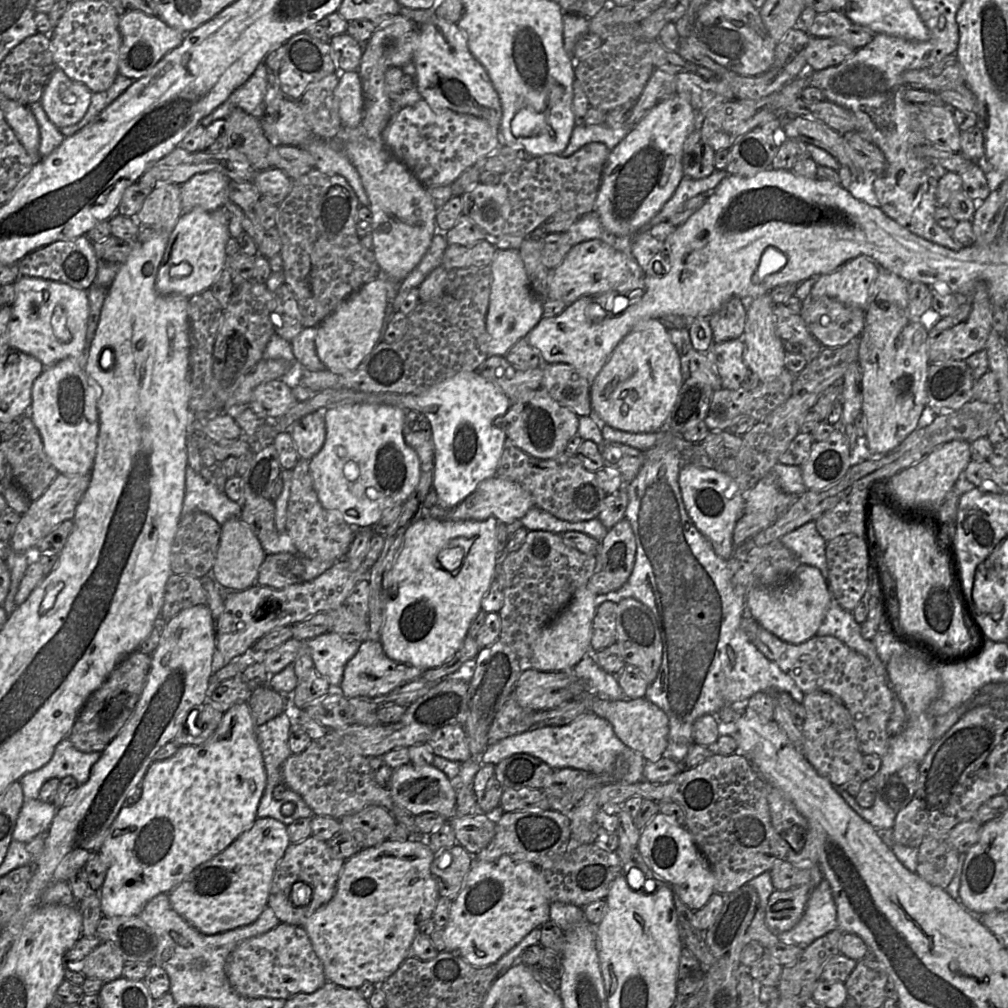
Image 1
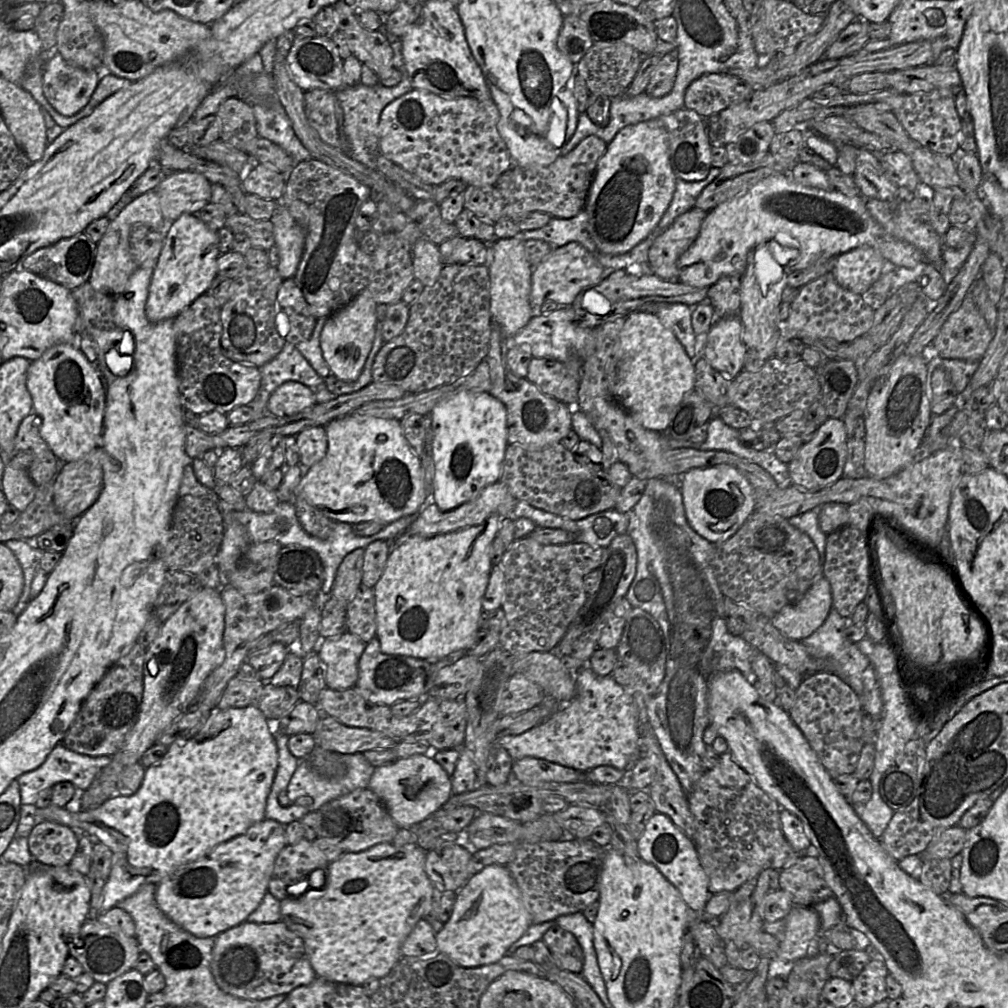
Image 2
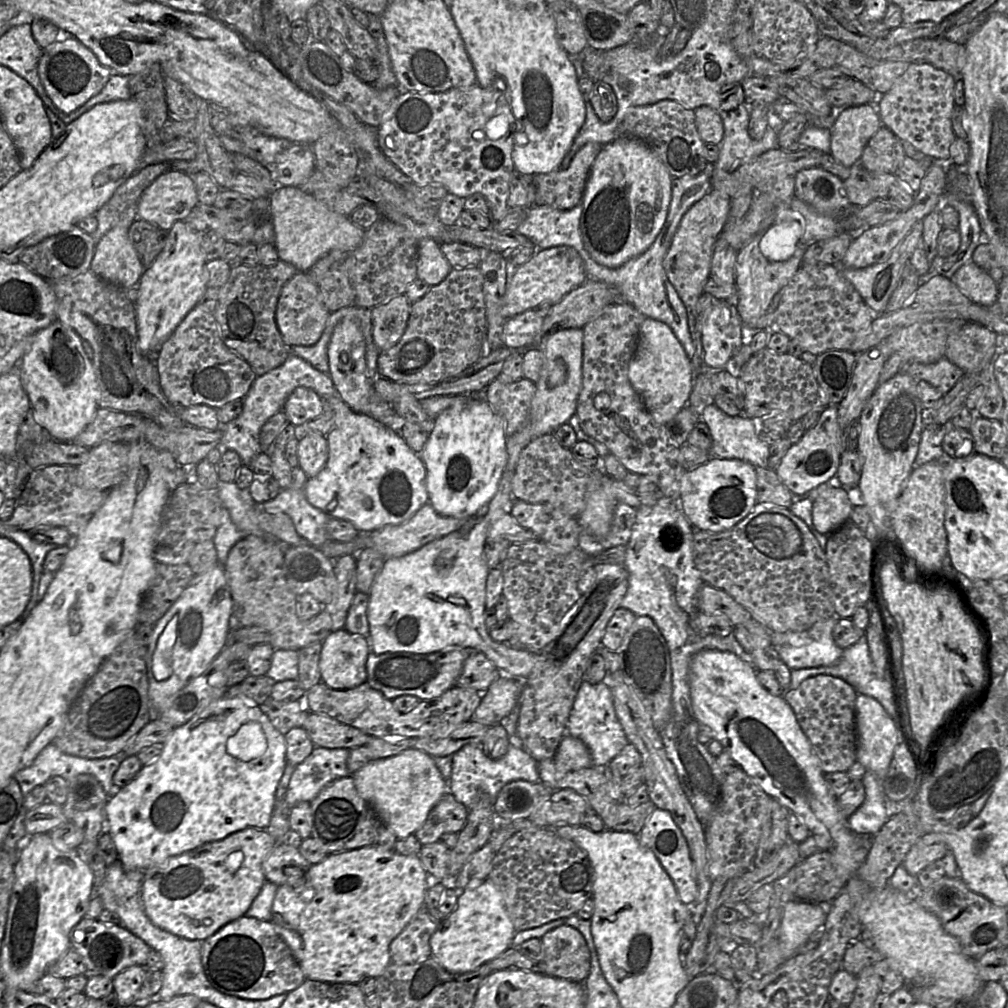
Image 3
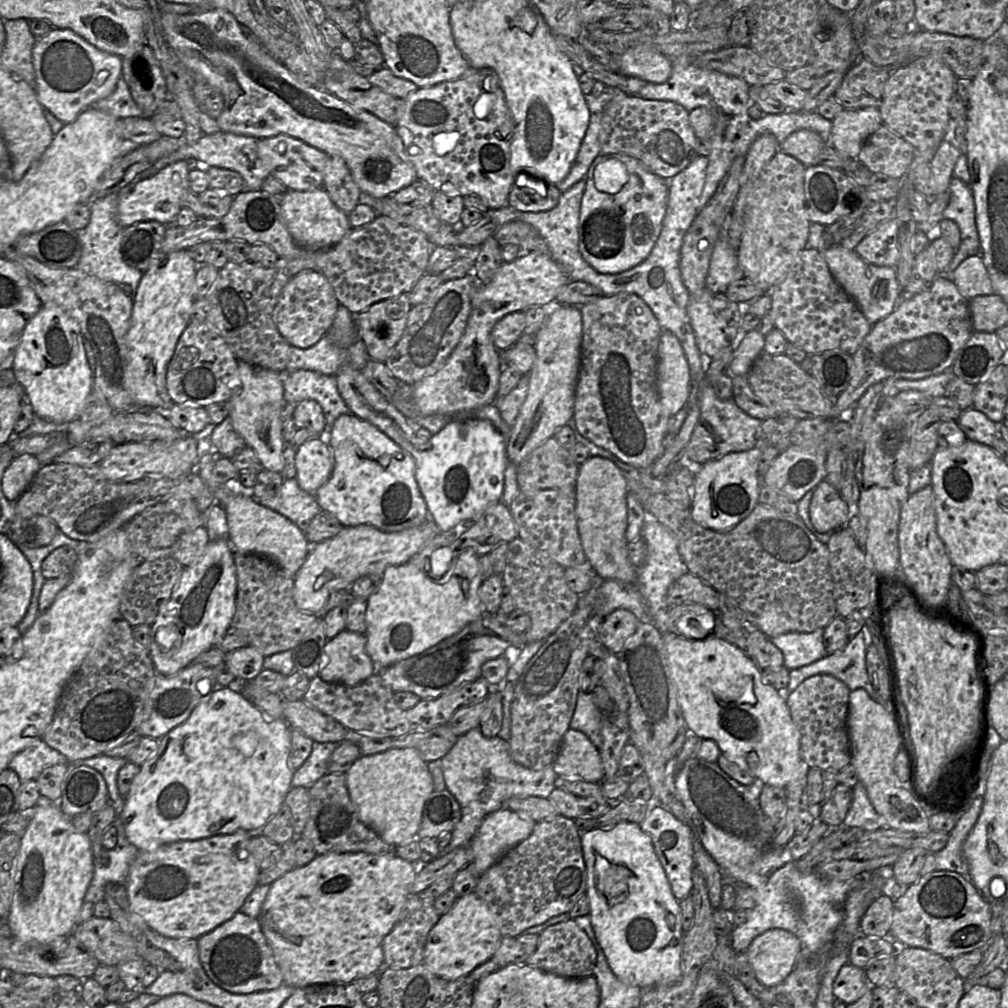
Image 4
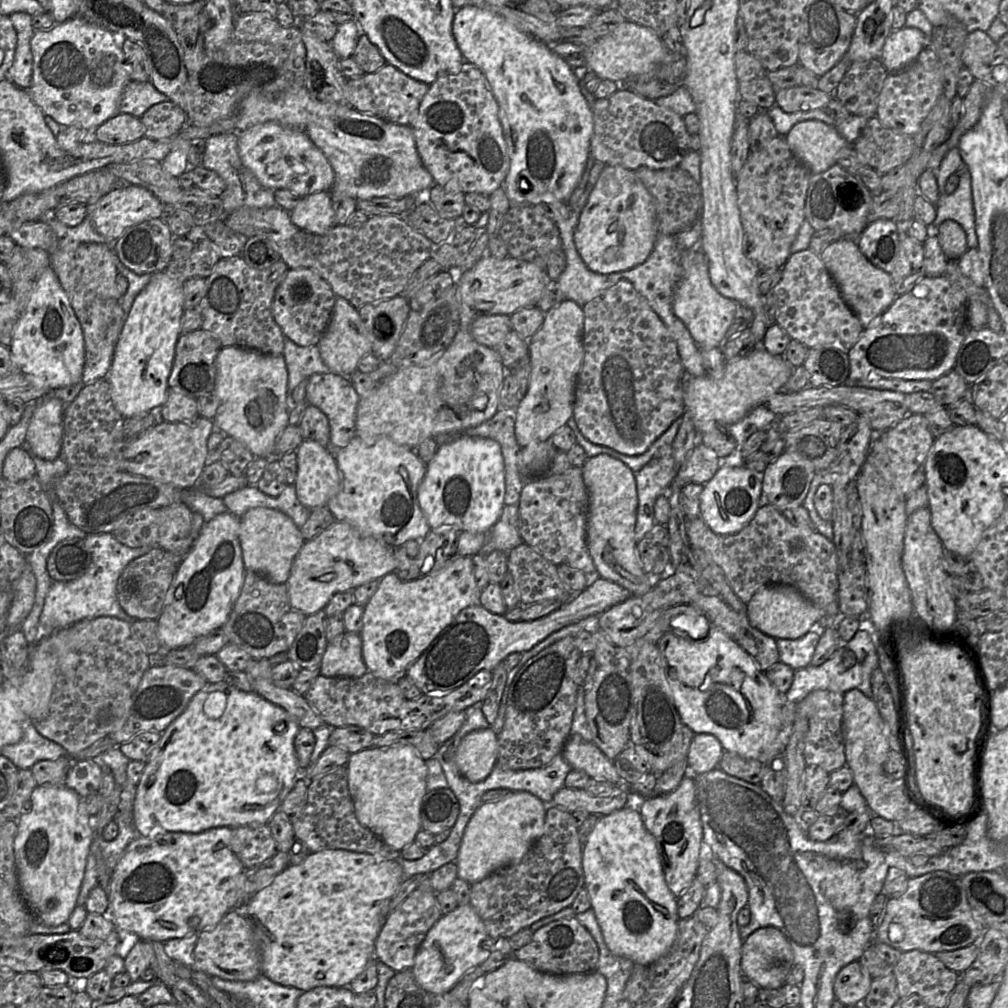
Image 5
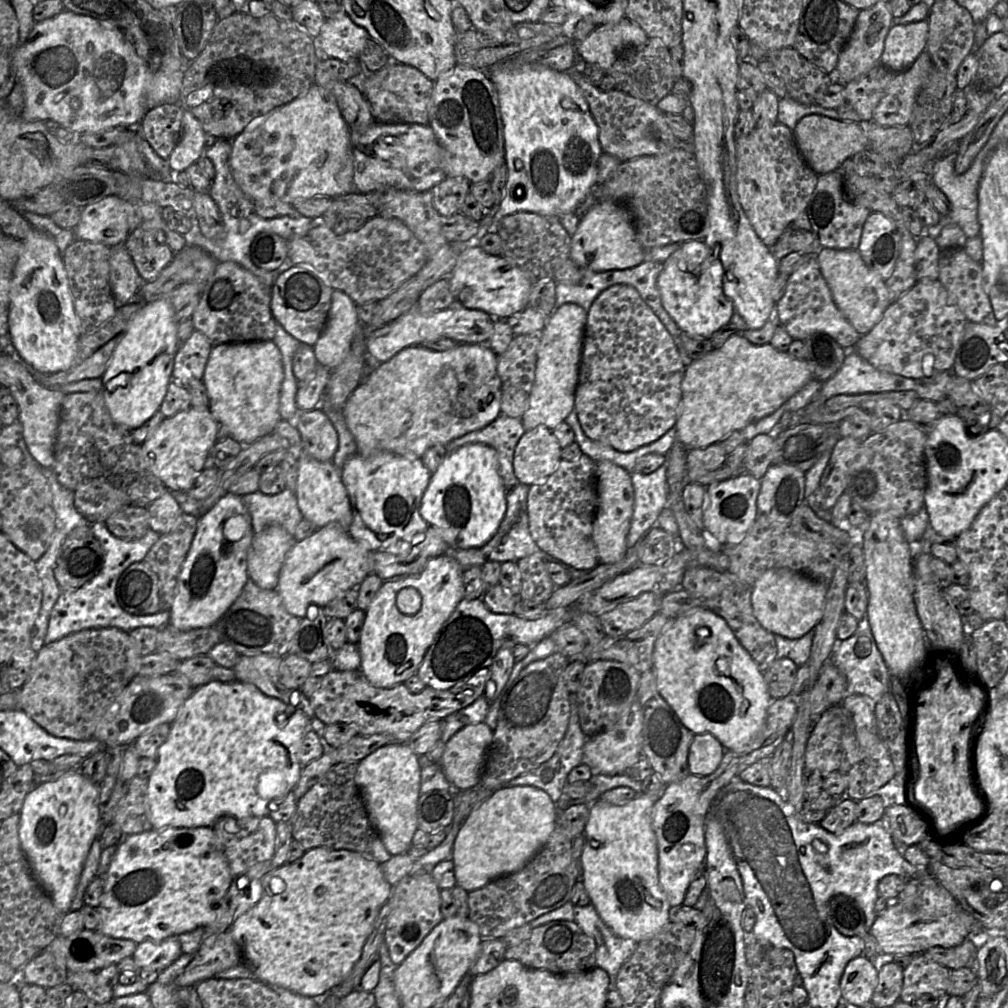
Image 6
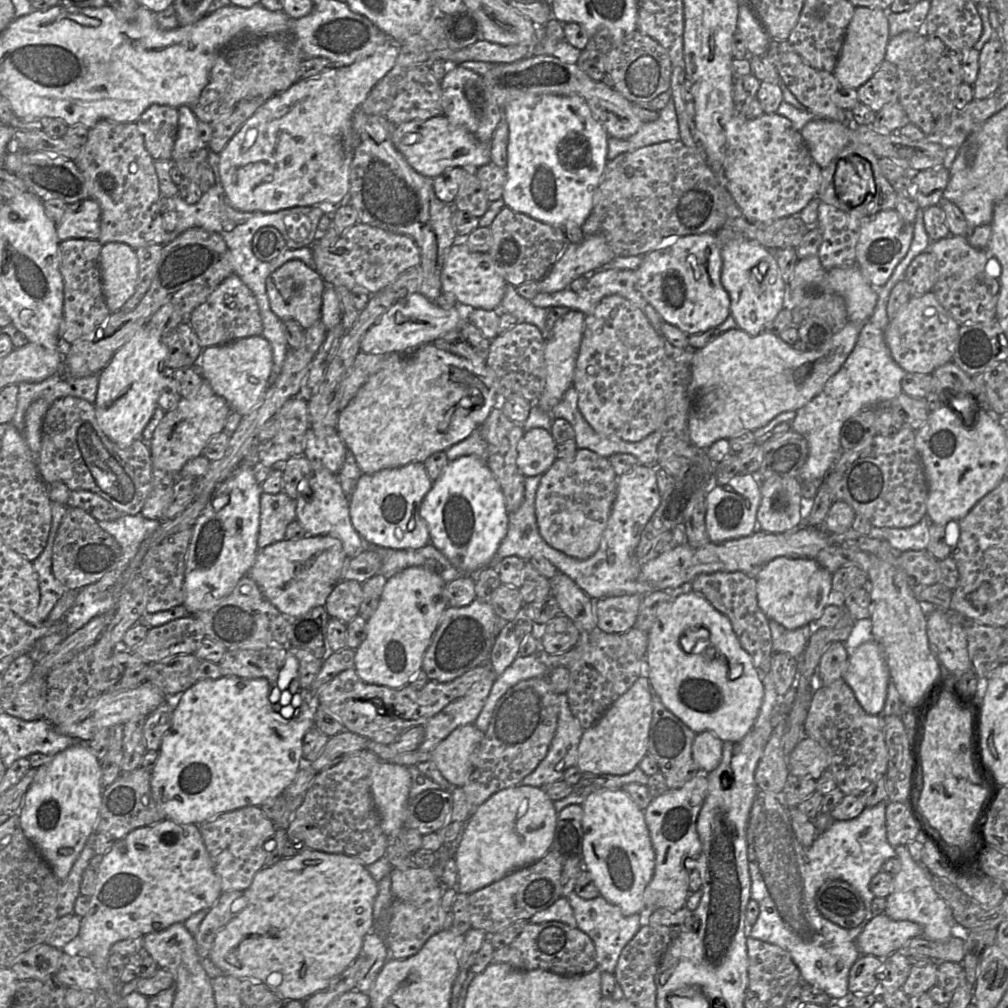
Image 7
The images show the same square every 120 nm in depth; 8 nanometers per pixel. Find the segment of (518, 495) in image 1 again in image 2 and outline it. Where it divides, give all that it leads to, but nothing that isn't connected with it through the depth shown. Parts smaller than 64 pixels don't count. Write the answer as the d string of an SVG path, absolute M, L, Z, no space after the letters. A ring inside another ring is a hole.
M497 481L482 489L473 500L465 502L450 511L440 510L435 502L424 505L408 527L406 533L422 537L433 537L481 524L494 513L498 514L501 518L517 519L514 515L517 501L508 488L501 481Z

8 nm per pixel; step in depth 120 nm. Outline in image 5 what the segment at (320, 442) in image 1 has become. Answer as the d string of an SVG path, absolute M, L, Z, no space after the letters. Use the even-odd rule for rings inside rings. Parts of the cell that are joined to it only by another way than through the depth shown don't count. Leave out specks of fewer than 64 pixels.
M304 439L296 449L297 476L294 487L299 501L308 509L326 507L327 502L340 490L340 472L335 456L329 447Z

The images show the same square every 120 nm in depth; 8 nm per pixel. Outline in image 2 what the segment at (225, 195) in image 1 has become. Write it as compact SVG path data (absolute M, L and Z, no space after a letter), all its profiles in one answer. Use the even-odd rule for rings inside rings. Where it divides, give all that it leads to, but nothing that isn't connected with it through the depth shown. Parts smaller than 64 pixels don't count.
M174 171L167 172L154 191L169 224L181 214L194 214L210 203L211 183L195 171Z

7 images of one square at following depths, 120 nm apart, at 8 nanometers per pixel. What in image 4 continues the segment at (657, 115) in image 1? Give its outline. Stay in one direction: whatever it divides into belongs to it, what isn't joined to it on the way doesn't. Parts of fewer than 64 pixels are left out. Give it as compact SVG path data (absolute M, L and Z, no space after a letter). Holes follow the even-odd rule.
M600 154L590 166L585 180L579 216L579 250L583 258L601 273L618 273L638 265L648 257L662 229L668 182L626 154Z

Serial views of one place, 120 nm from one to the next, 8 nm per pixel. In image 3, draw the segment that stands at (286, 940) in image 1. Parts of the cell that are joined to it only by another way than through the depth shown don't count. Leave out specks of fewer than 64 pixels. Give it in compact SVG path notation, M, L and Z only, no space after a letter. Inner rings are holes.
M242 916L202 941L205 975L219 992L246 1000L266 1000L298 988L306 977L288 944L270 921Z

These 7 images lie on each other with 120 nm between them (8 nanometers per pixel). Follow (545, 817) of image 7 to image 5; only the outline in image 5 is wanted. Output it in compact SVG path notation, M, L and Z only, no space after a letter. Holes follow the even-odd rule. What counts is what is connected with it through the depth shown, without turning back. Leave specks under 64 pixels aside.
M512 791L503 799L482 803L471 816L455 860L457 877L470 885L496 870L522 860L544 830L546 805L527 791Z

